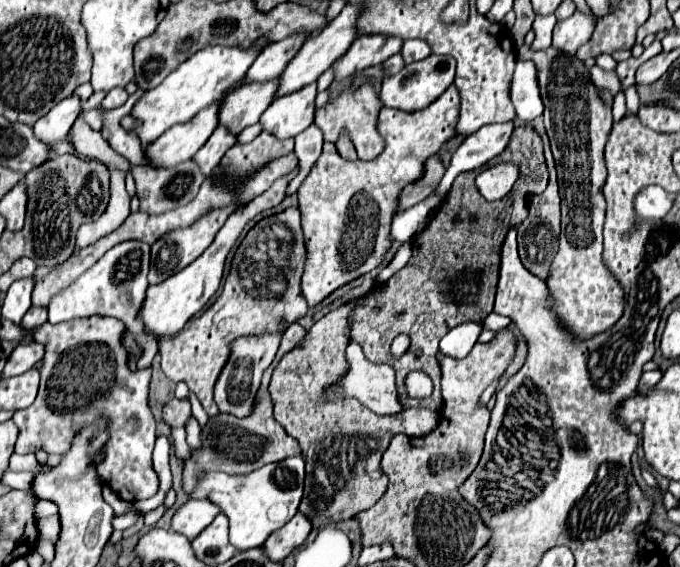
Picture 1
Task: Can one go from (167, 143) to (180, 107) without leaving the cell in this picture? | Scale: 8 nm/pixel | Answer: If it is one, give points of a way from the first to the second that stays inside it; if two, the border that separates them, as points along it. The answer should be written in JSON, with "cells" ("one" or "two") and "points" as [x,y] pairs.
{"cells":"two","points":[[145,149],[148,147],[148,144],[155,142],[171,127],[187,123],[199,111],[211,106],[211,103],[222,98]]}

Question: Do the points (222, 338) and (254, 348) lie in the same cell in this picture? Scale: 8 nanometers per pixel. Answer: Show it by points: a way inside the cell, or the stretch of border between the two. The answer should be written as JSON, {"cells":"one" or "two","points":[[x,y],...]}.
{"cells":"two","points":[[220,412],[214,400],[214,388],[220,372],[229,360],[231,354],[230,346],[241,337],[280,333]]}

